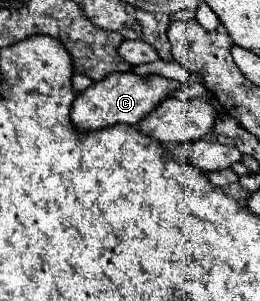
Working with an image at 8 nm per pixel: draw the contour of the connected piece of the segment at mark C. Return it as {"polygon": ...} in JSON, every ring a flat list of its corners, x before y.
{"polygon":[[115,72,109,74,107,78,95,82,89,86,85,92,81,92,71,110,71,120,79,132,89,132,89,130,99,130,107,128,113,124,139,124,159,102,169,98,175,90,181,88,181,82,163,78,159,74,147,74,139,76,135,72]]}

